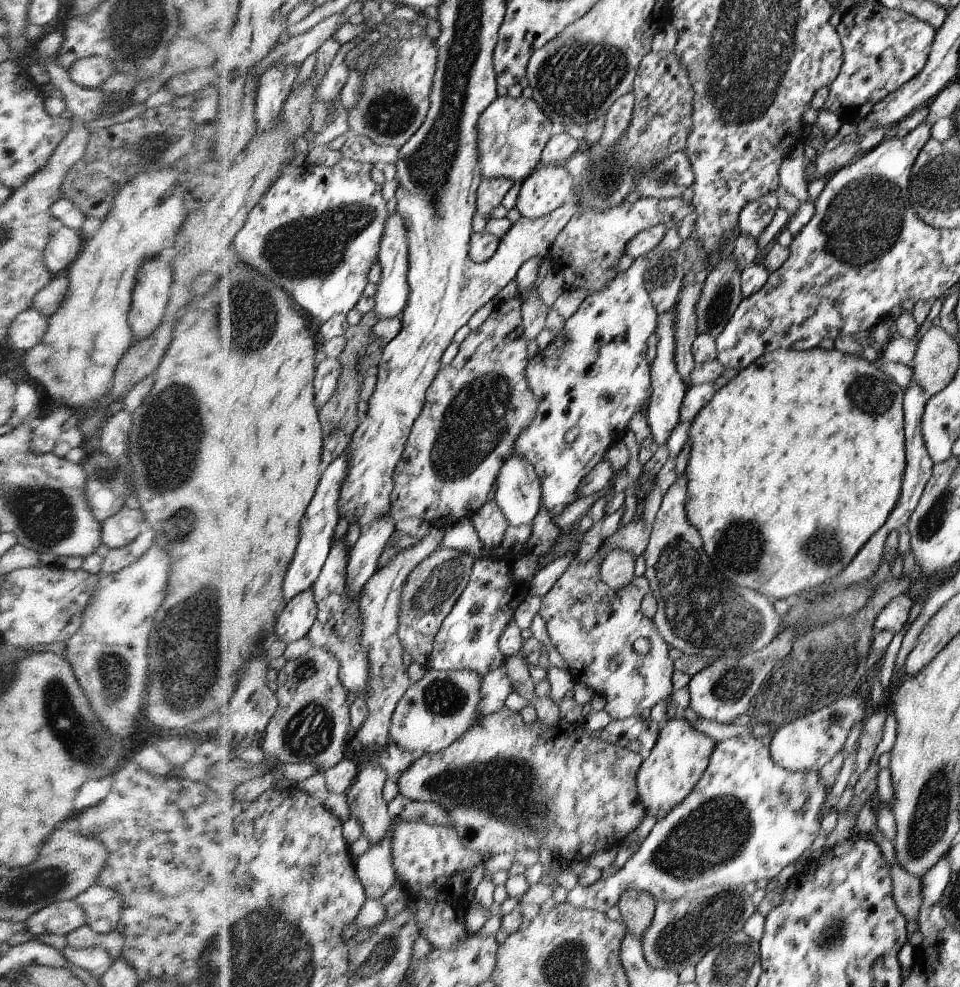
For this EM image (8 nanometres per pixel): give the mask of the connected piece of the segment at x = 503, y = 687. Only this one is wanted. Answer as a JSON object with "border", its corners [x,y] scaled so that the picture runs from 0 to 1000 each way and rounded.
{"border":[[[527,676],[511,679],[502,685],[502,711],[498,715],[498,732],[503,730],[506,724],[518,722],[525,717],[525,709],[533,700],[533,691],[529,689]]]}

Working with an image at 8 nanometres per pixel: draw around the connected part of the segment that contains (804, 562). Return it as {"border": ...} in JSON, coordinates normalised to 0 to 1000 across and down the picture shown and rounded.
{"border":[[[853,351],[839,356],[807,354],[777,371],[756,390],[750,392],[720,428],[719,464],[714,475],[718,496],[716,524],[728,538],[733,559],[740,564],[741,571],[759,589],[806,608],[831,604],[838,597],[865,590],[877,581],[911,539],[921,533],[938,503],[940,482],[944,474],[940,401],[940,393],[921,377],[917,377],[908,367],[900,365],[900,362]]]}

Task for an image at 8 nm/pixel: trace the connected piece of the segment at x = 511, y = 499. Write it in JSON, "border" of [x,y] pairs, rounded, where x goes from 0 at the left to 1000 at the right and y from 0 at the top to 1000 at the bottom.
{"border":[[[538,460],[523,472],[513,507],[518,509],[531,532],[555,531],[554,527],[565,513],[564,488],[550,466]]]}

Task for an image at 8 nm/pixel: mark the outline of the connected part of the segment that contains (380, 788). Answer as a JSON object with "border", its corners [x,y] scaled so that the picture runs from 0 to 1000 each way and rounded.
{"border":[[[396,773],[377,774],[374,779],[361,810],[367,828],[377,833],[380,846],[393,856],[402,849],[410,831],[400,809],[405,782]]]}

